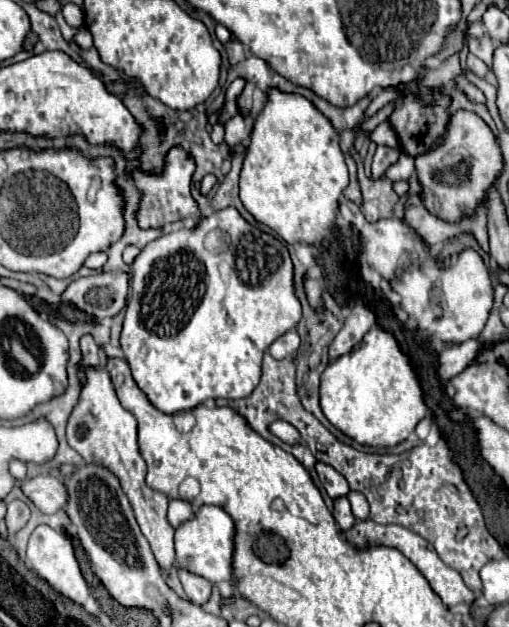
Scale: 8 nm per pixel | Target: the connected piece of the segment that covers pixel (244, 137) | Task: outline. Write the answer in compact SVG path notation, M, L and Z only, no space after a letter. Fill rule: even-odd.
M237 113L233 119L229 119L225 123L225 143L229 147L235 147L239 143L247 143L249 141L249 129L245 123L245 117L241 113Z

